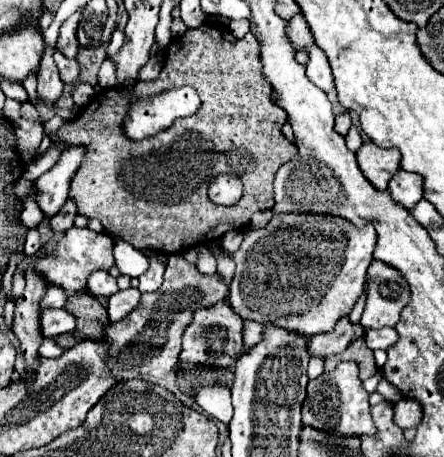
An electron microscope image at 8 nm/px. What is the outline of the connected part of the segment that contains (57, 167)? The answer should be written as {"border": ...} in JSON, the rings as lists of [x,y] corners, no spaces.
{"border":[[[86,146],[66,148],[60,154],[58,162],[36,180],[40,192],[38,206],[44,210],[48,218],[54,216],[54,212],[58,212],[58,208],[62,208],[62,204],[68,200],[72,178],[76,176],[84,156],[86,156]]]}

